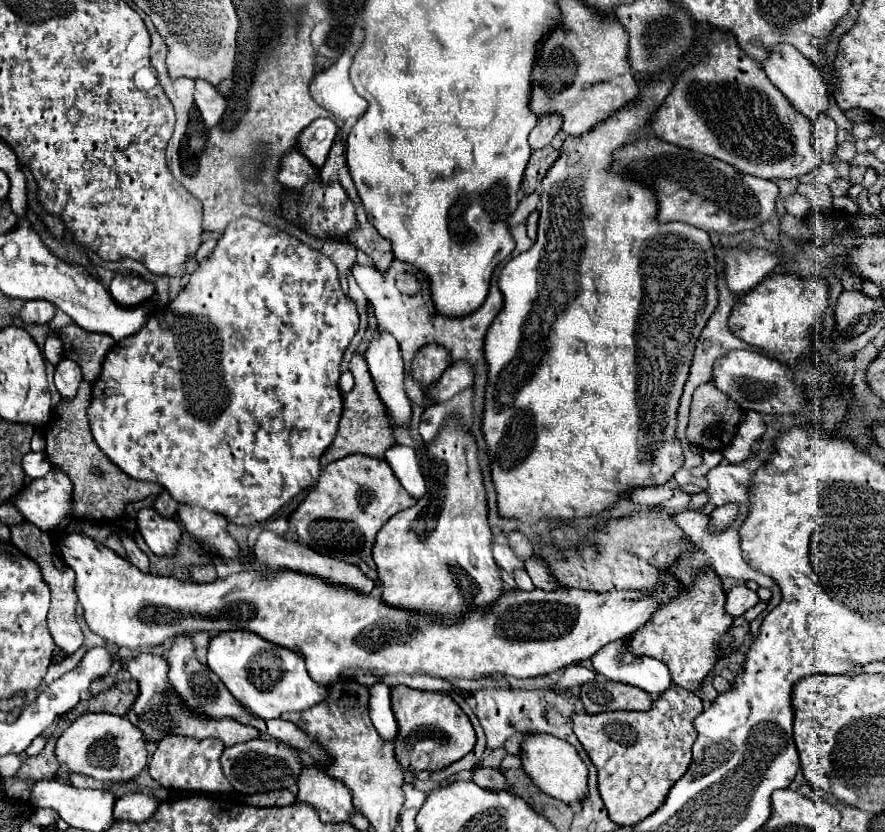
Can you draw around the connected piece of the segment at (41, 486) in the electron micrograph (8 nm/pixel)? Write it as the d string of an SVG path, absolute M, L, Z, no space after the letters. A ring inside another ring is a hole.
M51 468L51 472L47 472L47 476L31 480L11 502L19 508L19 512L25 516L25 520L35 524L39 530L55 532L57 536L63 536L65 528L73 520L71 496L73 496L73 484L69 480L69 476L61 468Z

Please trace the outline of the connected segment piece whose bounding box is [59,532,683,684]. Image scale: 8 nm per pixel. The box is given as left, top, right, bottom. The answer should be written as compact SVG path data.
M69 532L59 542L65 564L77 574L75 592L85 610L87 626L107 642L117 644L119 648L137 648L137 646L157 646L175 640L175 636L191 634L191 632L209 632L219 634L225 630L251 630L263 636L269 642L285 646L305 656L309 676L317 684L333 684L339 680L339 672L343 668L359 666L367 672L375 672L379 676L387 674L431 674L437 678L481 678L489 674L507 674L515 678L531 678L541 674L551 674L569 666L571 662L583 662L591 658L597 650L607 646L609 642L629 638L635 634L647 620L657 612L663 604L671 602L679 592L683 592L683 584L675 572L661 574L659 588L655 592L641 590L611 590L605 594L587 592L577 588L561 588L555 592L545 590L513 590L505 592L499 598L499 604L491 608L487 616L477 616L471 612L463 624L443 626L437 624L431 616L421 616L419 612L407 612L401 608L391 608L381 600L375 600L365 594L357 594L347 588L335 588L315 576L299 574L299 572L277 572L269 580L259 572L245 570L223 580L197 584L197 582L181 582L173 576L151 576L143 574L125 558L117 556L105 544L91 540L83 532Z

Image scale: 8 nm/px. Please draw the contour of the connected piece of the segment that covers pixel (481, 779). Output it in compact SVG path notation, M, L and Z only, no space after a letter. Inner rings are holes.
M483 766L475 768L473 782L479 784L481 788L489 788L489 790L509 790L505 776L495 768L483 768Z

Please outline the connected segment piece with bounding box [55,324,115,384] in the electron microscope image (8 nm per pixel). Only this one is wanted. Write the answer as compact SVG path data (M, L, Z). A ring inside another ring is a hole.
M77 324L65 326L63 330L55 332L55 336L59 336L63 342L63 358L75 360L83 370L83 380L93 384L99 378L103 360L113 348L115 340L111 340L111 336L83 332L83 328Z

